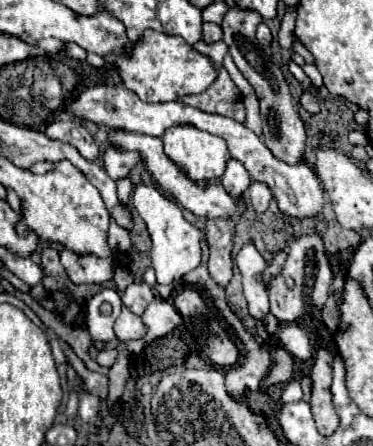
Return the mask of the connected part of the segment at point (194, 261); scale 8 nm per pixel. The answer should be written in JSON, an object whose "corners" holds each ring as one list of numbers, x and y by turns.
{"corners":[[138,185,132,193,133,206,138,215,146,221,152,237,152,267,156,271,156,281,160,285,170,285,182,275,190,273,200,263,200,239,204,233,188,223,182,209,168,197,164,197,153,185]]}

